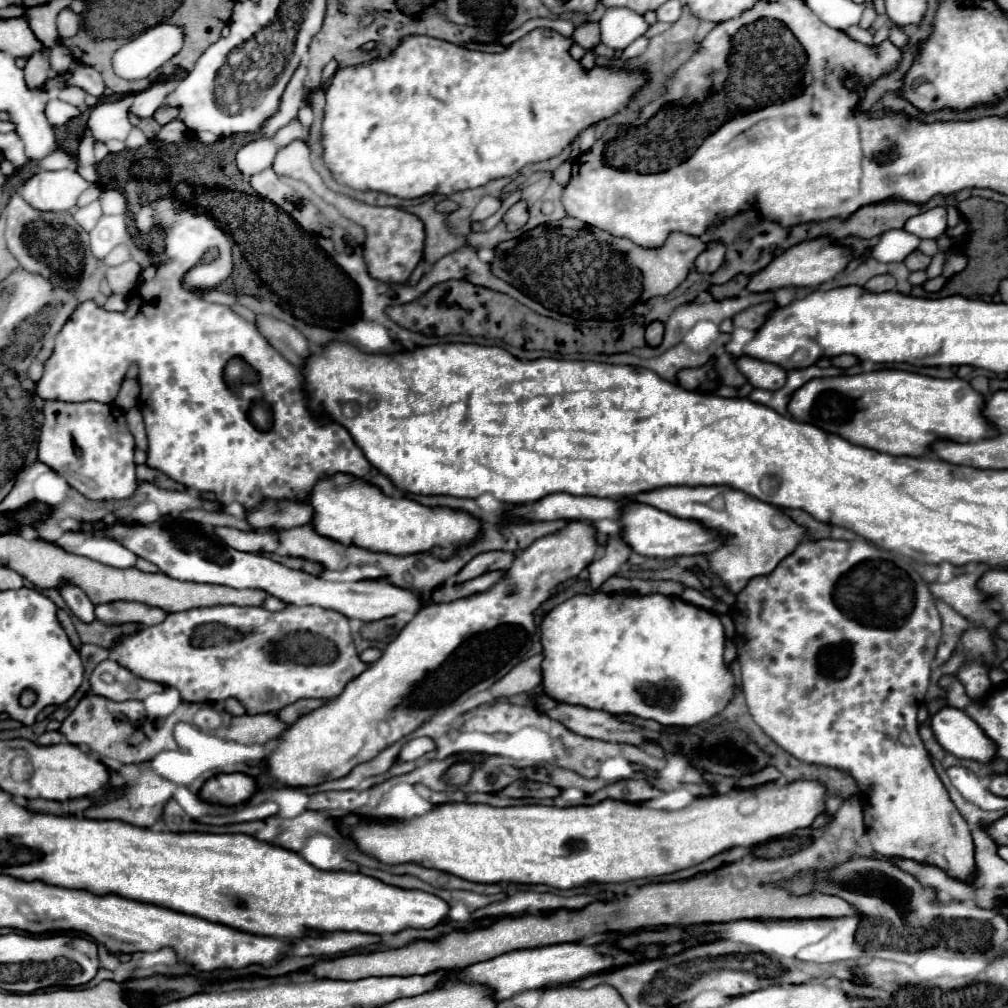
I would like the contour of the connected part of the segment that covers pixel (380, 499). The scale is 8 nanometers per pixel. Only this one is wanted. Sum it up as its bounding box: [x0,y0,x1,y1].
[309,473,479,559]

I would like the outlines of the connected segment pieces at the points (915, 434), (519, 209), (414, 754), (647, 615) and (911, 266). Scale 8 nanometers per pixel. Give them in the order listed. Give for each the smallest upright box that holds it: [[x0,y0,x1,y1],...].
[[787,369,991,457],[503,201,527,229],[397,737,437,763],[541,593,735,727],[905,249,931,271]]

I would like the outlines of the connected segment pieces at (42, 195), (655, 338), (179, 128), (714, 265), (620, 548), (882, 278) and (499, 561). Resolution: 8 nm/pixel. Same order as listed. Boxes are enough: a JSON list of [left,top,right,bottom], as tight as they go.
[[21,169,93,211],[645,321,663,347],[157,119,187,145],[695,241,725,273],[589,533,631,587],[865,275,895,293],[453,551,515,583]]

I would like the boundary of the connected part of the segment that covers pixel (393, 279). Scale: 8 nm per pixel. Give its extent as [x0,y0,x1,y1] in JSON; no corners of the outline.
[327,189,425,283]

